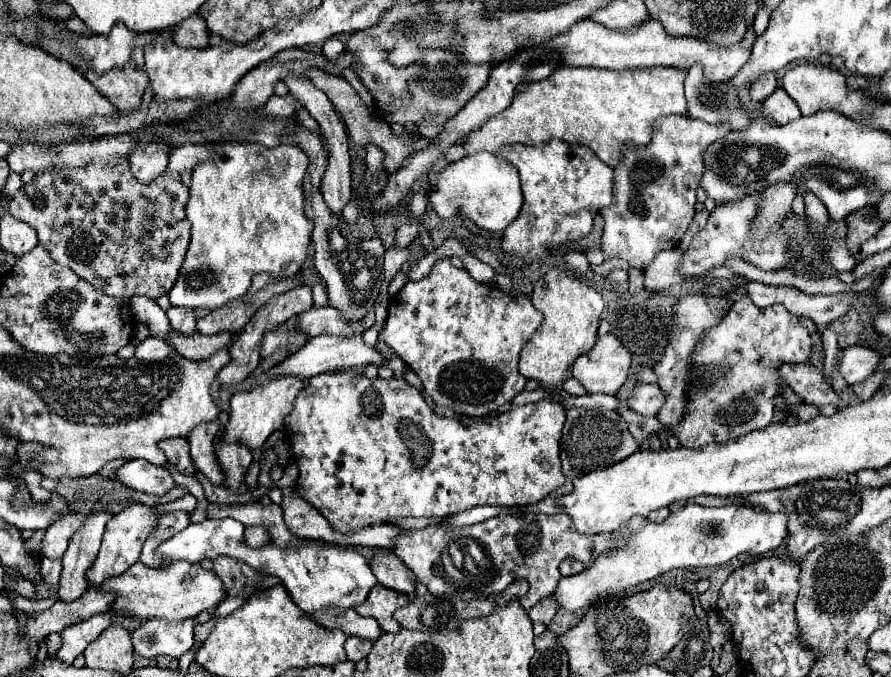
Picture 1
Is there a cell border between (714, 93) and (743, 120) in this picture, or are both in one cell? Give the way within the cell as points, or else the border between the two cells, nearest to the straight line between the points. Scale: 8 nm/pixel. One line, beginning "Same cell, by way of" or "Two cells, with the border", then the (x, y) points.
Same cell, by way of (723, 110)

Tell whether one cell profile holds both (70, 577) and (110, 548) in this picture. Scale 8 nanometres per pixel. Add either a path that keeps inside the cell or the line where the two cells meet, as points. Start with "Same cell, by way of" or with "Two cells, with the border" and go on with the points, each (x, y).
Two cells, with the border (89, 586), (86, 581), (87, 570), (93, 565), (99, 553), (105, 526), (114, 515)

